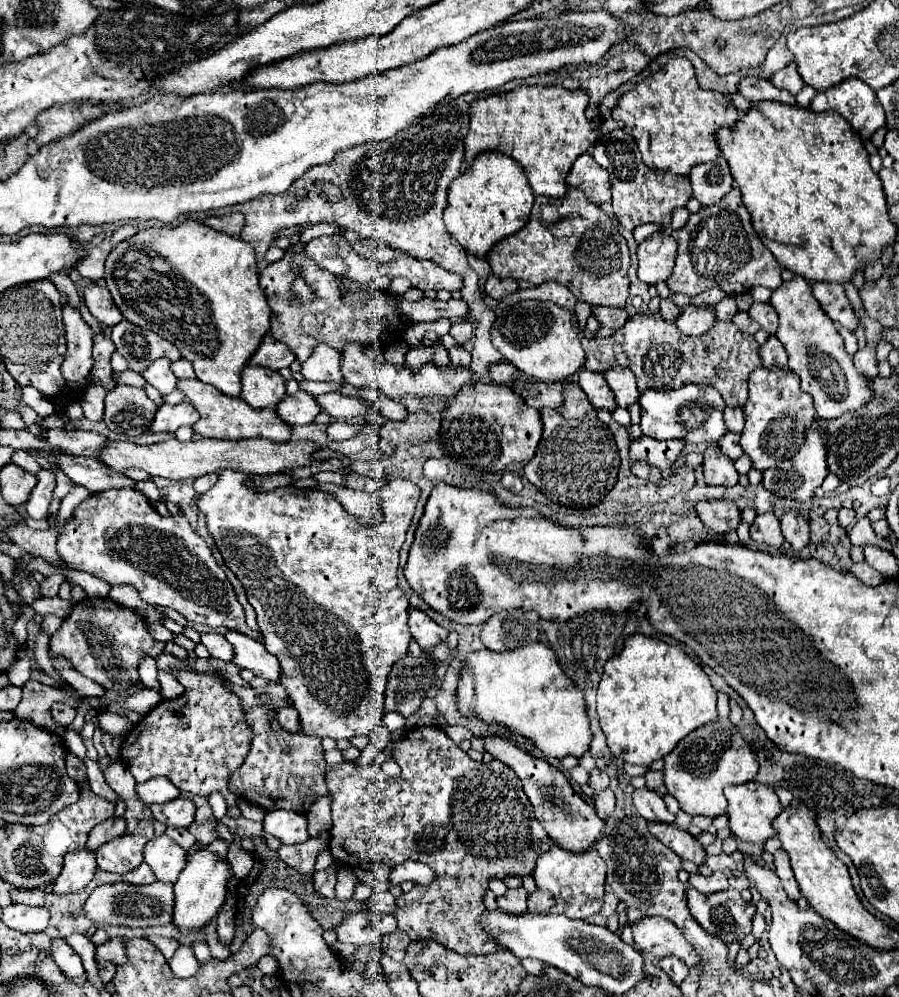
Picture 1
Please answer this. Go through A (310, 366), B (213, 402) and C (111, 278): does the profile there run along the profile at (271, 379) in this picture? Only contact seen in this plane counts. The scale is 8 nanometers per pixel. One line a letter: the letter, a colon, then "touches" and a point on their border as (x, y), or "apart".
A: apart
B: touches (253, 406)
C: touches (240, 380)

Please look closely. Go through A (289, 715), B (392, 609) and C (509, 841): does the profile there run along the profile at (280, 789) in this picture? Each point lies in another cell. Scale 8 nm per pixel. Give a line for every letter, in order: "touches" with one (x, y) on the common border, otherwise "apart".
A: touches (281, 726)
B: touches (310, 736)
C: touches (325, 780)

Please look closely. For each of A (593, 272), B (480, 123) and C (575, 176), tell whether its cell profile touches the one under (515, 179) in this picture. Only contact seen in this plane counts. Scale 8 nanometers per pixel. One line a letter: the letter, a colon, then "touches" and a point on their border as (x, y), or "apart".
A: touches (516, 231)
B: touches (514, 160)
C: apart

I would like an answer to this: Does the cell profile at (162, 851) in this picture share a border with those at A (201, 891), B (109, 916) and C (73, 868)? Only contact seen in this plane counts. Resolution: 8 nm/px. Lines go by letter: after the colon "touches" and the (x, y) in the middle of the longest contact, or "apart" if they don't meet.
A: touches (181, 870)
B: touches (165, 882)
C: apart

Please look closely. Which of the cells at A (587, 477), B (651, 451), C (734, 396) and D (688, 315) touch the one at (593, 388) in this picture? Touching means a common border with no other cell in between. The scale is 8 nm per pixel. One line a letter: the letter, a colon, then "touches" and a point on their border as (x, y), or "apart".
A: touches (585, 394)
B: apart
C: touches (592, 371)
D: apart

